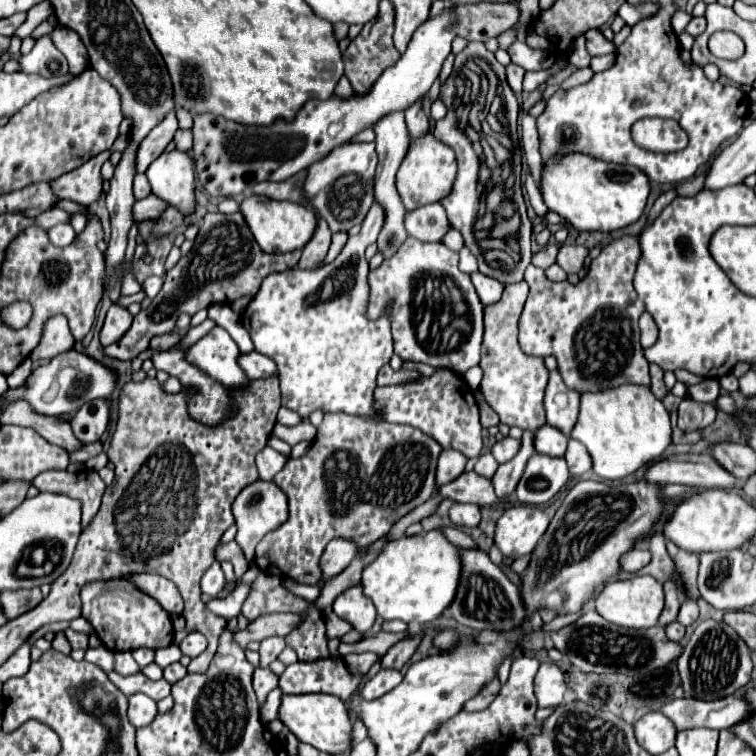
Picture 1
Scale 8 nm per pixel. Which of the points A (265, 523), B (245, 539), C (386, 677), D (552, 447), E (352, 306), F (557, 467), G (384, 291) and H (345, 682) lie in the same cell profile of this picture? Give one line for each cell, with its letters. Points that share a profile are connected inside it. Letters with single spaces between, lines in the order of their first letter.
A B
C
D
E
F
G
H

